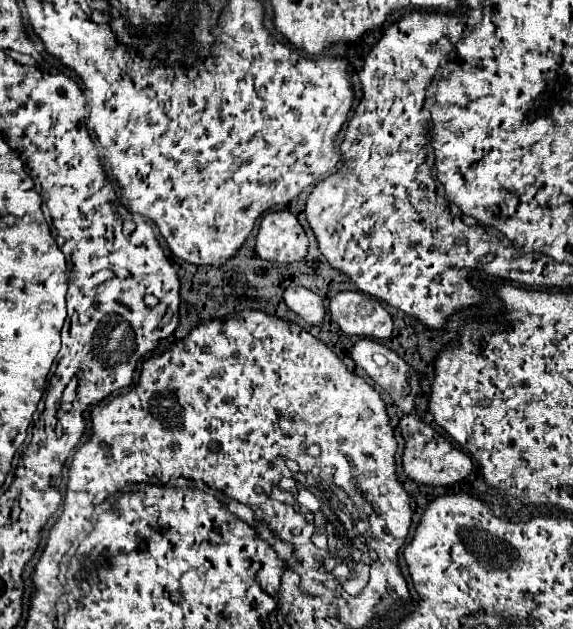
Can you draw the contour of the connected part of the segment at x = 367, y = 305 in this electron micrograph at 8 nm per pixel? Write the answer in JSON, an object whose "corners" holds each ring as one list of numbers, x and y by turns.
{"corners":[[344,290,330,298,330,316,344,334,366,338,388,338,392,334,392,318,380,300,358,290]]}

